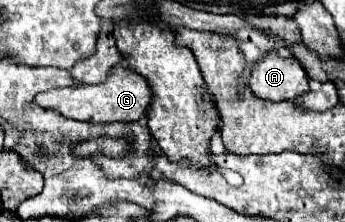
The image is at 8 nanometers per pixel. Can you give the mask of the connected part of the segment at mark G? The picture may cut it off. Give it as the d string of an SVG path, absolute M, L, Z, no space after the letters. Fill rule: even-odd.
M114 67L108 75L106 83L100 85L80 85L80 87L64 87L52 89L36 97L36 103L44 109L54 109L68 119L88 121L88 123L116 123L116 121L138 121L146 115L148 103L152 103L152 91L142 75L128 67Z

